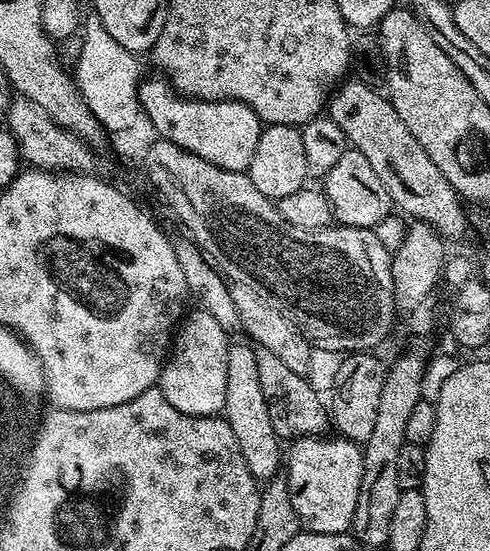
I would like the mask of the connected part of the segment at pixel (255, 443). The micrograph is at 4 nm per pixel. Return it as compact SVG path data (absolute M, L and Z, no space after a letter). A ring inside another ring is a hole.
M234 342L228 350L228 394L224 419L228 426L232 426L232 434L236 434L236 442L240 442L240 454L244 454L244 462L248 462L248 470L255 480L269 482L279 475L284 452L283 449L282 452L278 449L280 441L272 430L272 421L268 419L268 405L264 402L264 393L260 391L260 370L256 370L256 351L249 343L246 344Z

